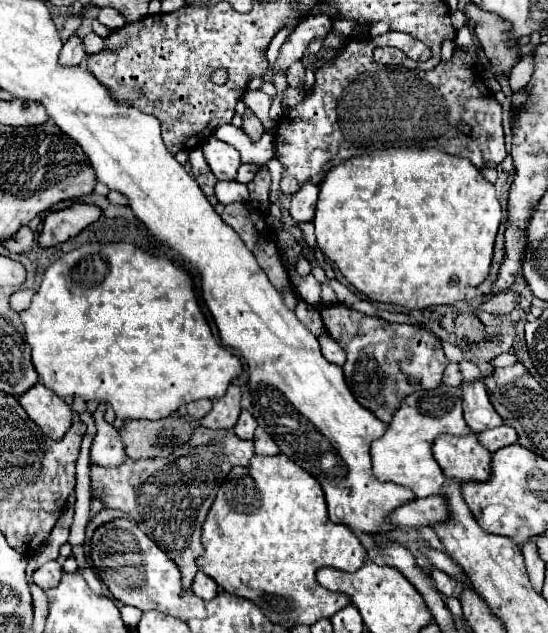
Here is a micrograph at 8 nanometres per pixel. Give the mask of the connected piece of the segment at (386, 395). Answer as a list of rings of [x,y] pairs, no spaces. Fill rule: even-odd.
[[[322,304],[318,310],[326,332],[346,352],[344,378],[348,388],[354,398],[384,424],[390,422],[390,416],[408,394],[418,388],[436,388],[440,384],[448,358],[442,352],[440,340],[422,326],[392,324],[382,318],[370,318],[344,304],[334,304],[330,308]],[[410,378],[416,378],[418,384],[410,384]]]

